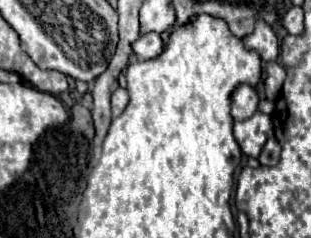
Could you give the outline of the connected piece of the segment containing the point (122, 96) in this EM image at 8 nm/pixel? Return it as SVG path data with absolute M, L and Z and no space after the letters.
M119 87L119 89L117 89L113 95L111 95L111 111L113 111L113 117L121 115L121 113L125 111L127 103L129 103L127 89L121 89L121 87Z

